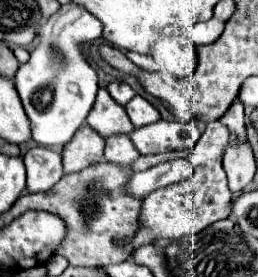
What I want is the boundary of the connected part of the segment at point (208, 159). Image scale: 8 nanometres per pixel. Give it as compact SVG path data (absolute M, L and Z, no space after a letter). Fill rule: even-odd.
M220 121L206 123L206 131L202 133L200 141L190 153L190 161L194 165L192 177L188 177L182 183L158 189L144 199L140 213L140 229L132 241L134 247L146 245L148 241L156 241L158 237L180 239L186 235L196 235L204 231L208 225L230 217L232 193L228 189L226 173L222 169L222 157L226 145L228 145L228 129Z

